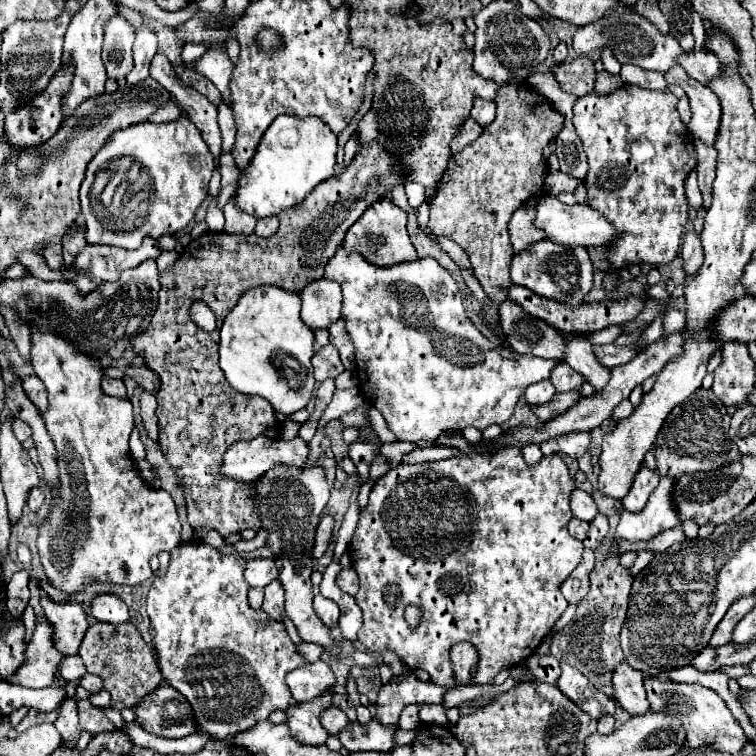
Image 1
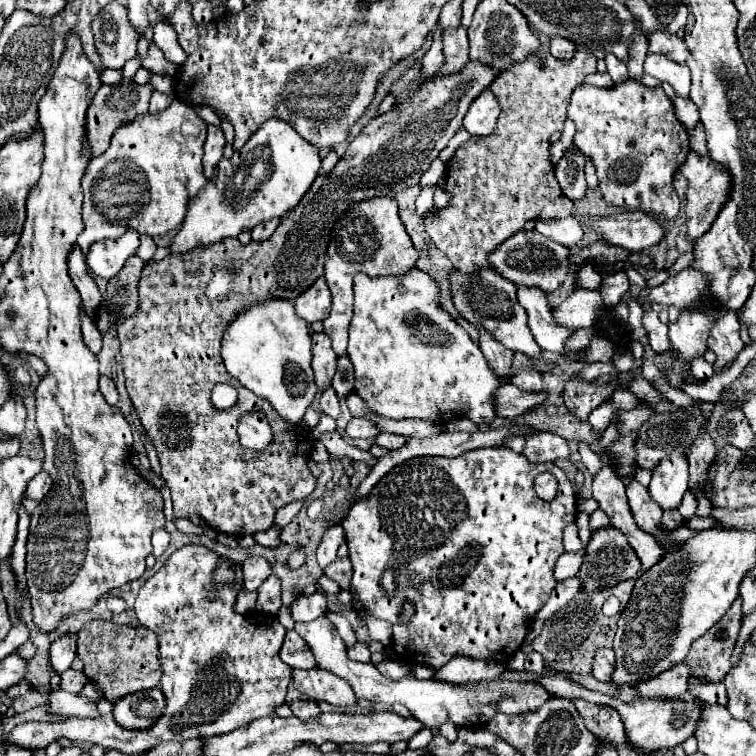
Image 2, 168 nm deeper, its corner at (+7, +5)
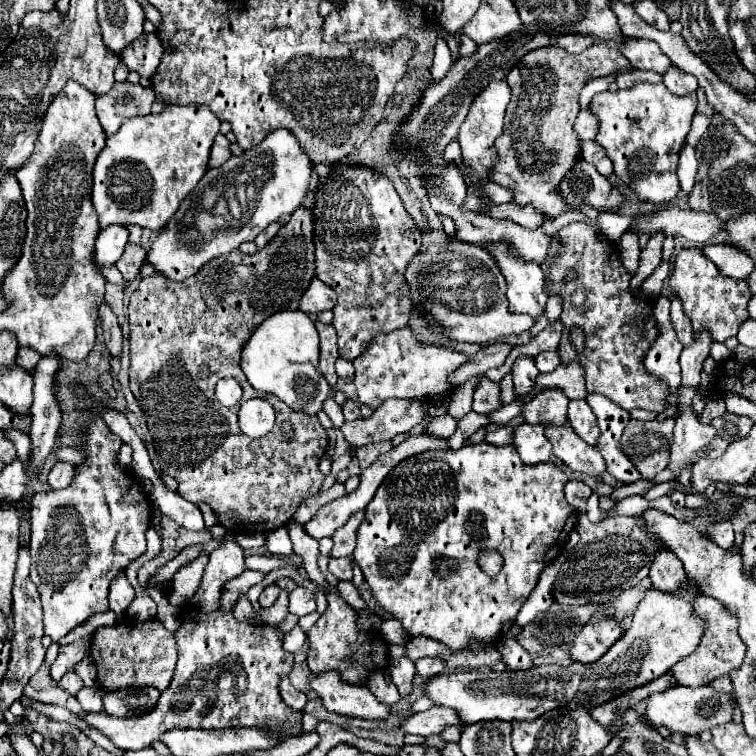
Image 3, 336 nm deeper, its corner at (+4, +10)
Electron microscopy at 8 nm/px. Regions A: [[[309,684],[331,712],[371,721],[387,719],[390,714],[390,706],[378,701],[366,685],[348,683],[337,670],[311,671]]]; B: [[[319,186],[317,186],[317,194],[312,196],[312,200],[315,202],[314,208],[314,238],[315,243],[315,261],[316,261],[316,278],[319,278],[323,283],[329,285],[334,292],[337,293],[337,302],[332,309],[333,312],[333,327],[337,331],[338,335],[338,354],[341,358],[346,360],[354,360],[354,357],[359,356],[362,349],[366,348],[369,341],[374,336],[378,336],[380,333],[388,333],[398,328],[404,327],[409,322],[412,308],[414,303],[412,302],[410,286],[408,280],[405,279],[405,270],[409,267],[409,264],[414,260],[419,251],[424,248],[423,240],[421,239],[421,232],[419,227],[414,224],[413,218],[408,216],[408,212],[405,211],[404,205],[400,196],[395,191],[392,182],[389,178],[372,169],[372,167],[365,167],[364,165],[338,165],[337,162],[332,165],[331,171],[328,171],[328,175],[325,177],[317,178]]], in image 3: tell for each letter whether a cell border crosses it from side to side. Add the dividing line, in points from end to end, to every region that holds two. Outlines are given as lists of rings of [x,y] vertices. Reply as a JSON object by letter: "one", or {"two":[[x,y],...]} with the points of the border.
{"A":"one","B":"one"}

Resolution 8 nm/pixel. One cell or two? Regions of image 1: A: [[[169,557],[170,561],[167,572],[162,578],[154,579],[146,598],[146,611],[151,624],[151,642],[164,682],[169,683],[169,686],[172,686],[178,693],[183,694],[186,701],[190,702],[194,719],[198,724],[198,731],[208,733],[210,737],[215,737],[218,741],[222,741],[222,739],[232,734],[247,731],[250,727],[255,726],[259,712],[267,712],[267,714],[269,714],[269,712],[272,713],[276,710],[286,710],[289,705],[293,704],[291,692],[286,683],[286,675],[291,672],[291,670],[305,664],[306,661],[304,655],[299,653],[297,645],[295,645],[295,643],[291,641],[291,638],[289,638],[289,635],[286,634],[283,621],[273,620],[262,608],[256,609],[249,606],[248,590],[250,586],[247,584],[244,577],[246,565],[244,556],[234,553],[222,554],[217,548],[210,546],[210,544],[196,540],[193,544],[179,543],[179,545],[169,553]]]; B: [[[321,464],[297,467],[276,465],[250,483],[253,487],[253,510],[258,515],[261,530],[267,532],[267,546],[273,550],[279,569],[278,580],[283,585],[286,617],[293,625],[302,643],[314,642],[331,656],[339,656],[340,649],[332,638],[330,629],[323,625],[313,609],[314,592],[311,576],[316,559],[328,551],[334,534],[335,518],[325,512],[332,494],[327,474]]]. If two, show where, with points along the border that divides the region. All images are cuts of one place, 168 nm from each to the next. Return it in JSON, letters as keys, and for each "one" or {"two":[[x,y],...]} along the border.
{"A":"one","B":{"two":[[325,512],[318,521],[314,533],[311,553],[315,559]]}}

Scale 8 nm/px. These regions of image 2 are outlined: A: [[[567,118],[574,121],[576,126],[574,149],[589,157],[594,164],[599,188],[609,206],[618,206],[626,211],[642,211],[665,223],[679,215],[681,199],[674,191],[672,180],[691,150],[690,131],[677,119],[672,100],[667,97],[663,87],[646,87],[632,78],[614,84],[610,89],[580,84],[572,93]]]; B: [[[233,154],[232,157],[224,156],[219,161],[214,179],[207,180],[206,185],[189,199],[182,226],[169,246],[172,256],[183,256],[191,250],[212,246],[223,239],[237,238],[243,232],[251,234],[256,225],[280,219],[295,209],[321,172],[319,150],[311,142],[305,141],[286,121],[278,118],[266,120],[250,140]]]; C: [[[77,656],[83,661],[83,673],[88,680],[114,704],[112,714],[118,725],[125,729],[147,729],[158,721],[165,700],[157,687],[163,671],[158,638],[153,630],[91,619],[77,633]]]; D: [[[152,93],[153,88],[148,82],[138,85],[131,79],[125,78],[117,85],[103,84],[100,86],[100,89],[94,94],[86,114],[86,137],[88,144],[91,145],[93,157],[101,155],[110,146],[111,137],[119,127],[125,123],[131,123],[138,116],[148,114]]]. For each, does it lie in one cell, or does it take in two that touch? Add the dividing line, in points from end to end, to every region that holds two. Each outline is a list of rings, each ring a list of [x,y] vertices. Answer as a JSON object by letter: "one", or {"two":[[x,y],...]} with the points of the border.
{"A":"one","B":"one","C":{"two":[[156,686],[129,692],[113,703]]},"D":"one"}

